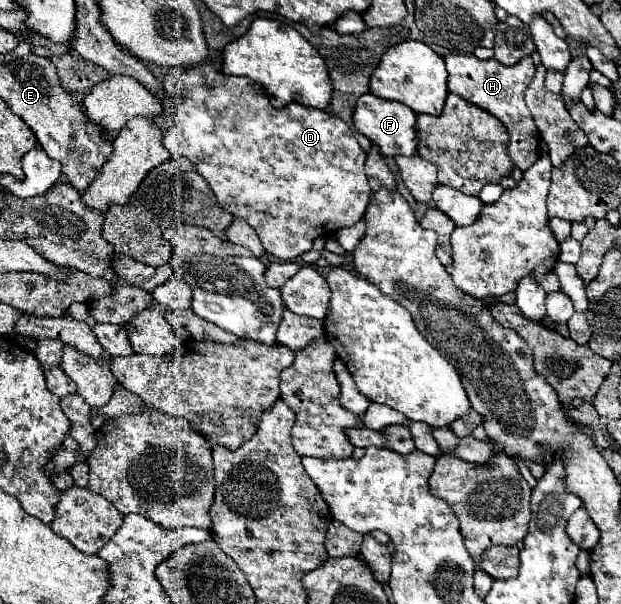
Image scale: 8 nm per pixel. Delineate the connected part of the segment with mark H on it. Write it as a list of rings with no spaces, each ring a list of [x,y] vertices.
[[[449,54],[449,56],[445,56],[445,66],[449,72],[449,80],[447,80],[449,92],[477,104],[479,108],[497,116],[505,124],[505,128],[509,132],[509,144],[507,144],[509,156],[511,156],[513,164],[525,172],[539,158],[537,126],[523,100],[523,94],[535,76],[533,60],[523,58],[521,62],[517,62],[513,66],[503,66],[497,60],[481,60],[477,56]]]

